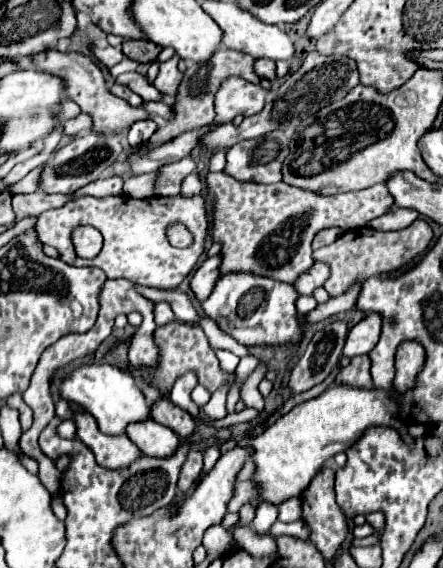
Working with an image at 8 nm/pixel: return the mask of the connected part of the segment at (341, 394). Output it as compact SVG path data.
M350 386L328 388L318 398L294 406L290 412L278 416L278 420L256 438L246 438L242 448L252 448L252 460L256 464L254 476L250 478L258 490L256 500L250 504L256 508L260 502L276 504L300 496L316 472L328 464L338 452L350 448L372 424L386 424L396 428L404 442L410 440L406 426L400 422L398 406L384 390L360 390Z

